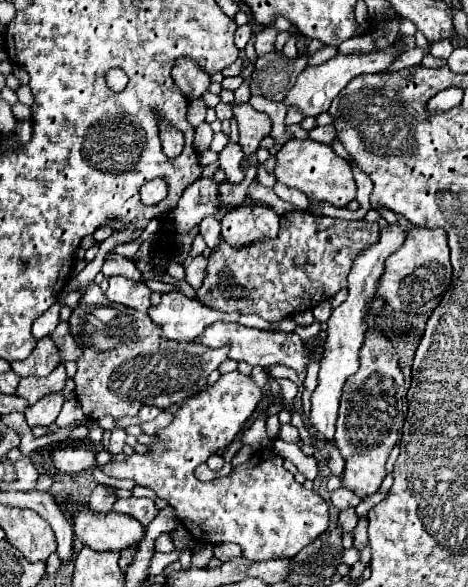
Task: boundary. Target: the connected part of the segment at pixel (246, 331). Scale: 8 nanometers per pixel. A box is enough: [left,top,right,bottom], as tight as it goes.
[197,322,323,380]

